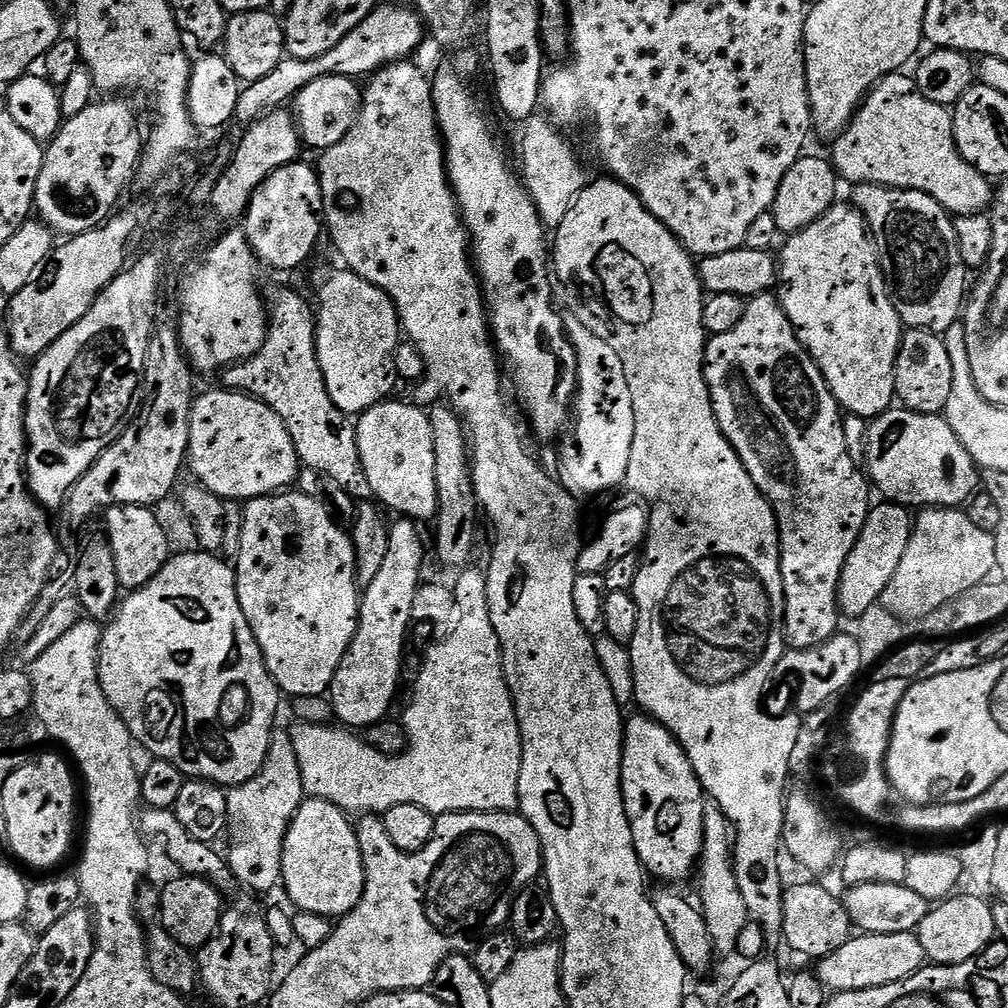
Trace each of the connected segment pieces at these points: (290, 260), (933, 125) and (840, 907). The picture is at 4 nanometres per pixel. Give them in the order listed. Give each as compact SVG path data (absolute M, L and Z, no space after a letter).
M304 163L287 164L274 170L274 174L254 190L248 210L242 217L243 231L251 240L259 263L269 264L280 272L302 267L311 258L320 240L320 232L322 236L324 199L320 178L313 165L311 168Z
M908 74L888 76L868 93L856 117L835 137L831 163L853 185L880 184L925 192L953 217L983 213L994 199L989 177L962 158L954 142L951 111L930 102L916 89L915 79L904 75Z
M796 884L785 887L782 902L783 943L800 956L809 956L813 962L842 950L846 942L854 935L854 925L847 913L843 899L835 896L828 888L820 884Z

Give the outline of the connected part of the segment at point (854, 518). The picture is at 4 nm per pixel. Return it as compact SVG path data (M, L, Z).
M772 294L751 297L744 305L742 322L738 322L738 326L734 326L734 330L726 330L726 334L718 334L707 341L704 350L704 377L712 395L712 409L722 434L730 442L730 446L736 451L740 461L746 466L750 478L754 478L758 490L764 492L764 497L771 502L773 510L776 511L776 523L780 525L780 567L784 583L784 643L792 650L806 650L822 646L832 636L837 635L839 628L836 627L839 626L840 620L842 621L840 603L838 603L838 586L844 573L846 558L850 558L850 550L854 550L854 542L858 542L858 534L866 522L870 507L870 499L868 500L870 484L865 473L861 469L861 473L856 469L857 457L848 452L841 406L834 398L826 378L812 360L811 354L804 349L802 342L796 336L794 326L790 322L790 318L786 318L779 299Z

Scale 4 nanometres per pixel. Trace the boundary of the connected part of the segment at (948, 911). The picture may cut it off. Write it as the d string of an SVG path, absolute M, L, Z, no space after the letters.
M953 894L947 900L929 907L919 926L918 935L924 955L933 965L964 964L974 960L997 939L992 904L987 899Z

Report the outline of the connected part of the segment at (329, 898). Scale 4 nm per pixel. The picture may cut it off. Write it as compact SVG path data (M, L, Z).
M311 798L305 799L301 804L299 810L294 814L294 818L288 827L288 833L284 839L284 849L282 850L282 874L280 879L282 881L283 891L288 891L288 896L297 905L295 906L299 911L309 912L310 914L322 914L329 918L339 918L353 912L358 906L358 902L364 893L364 867L362 866L362 850L358 846L358 838L356 837L356 830L351 820L349 813L343 812L338 806L334 806L329 800L314 800Z

